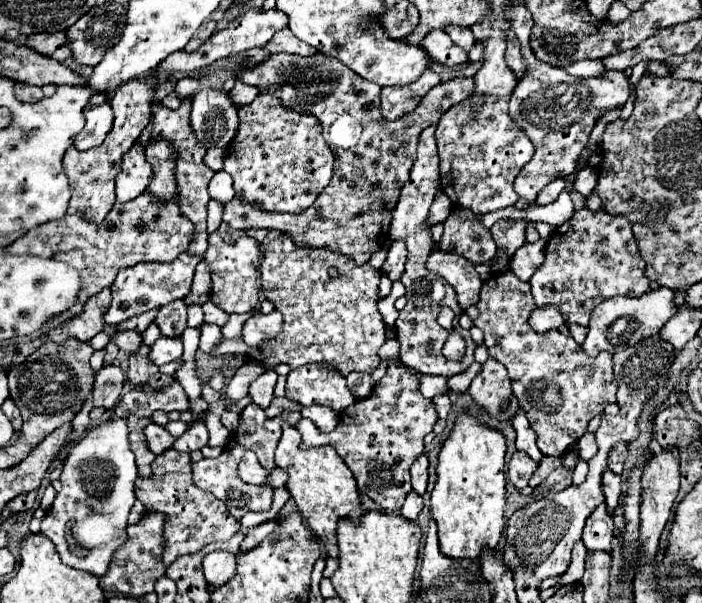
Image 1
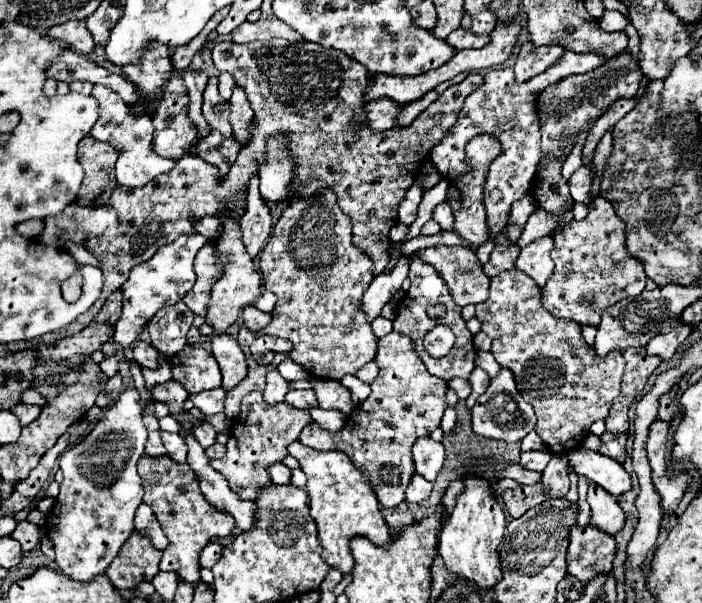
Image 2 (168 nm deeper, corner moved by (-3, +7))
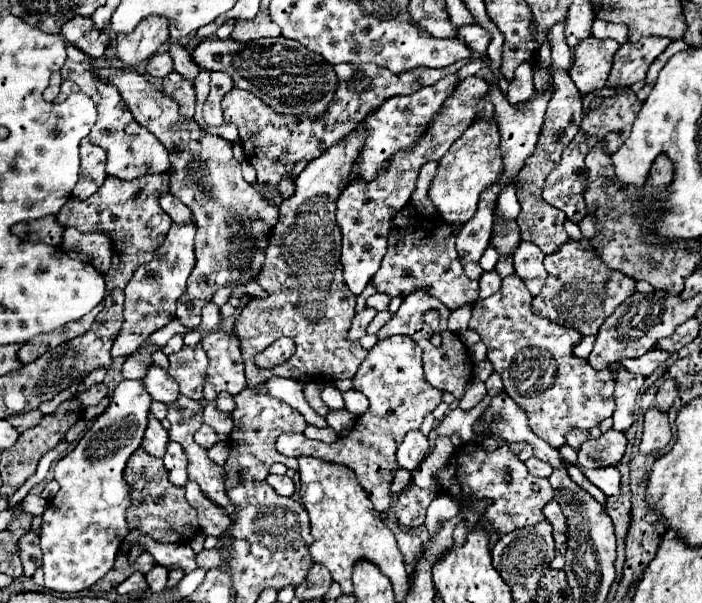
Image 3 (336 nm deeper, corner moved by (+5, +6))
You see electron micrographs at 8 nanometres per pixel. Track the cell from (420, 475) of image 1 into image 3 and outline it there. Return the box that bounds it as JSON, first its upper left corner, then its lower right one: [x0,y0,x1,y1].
[396,430,430,472]

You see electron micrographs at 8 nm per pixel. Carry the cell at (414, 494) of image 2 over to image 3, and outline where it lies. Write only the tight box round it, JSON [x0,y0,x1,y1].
[390,468,412,494]

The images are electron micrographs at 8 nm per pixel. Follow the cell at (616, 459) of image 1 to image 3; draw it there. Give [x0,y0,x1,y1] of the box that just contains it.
[578,430,626,468]

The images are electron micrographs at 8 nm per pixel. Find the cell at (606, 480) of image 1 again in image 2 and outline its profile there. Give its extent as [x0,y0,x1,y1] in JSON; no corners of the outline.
[568,447,632,499]

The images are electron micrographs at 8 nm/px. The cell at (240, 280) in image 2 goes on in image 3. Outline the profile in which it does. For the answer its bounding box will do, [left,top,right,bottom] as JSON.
[200,302,220,332]

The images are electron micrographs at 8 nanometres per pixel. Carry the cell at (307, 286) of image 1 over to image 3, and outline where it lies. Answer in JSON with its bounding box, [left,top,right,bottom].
[234,124,368,386]

